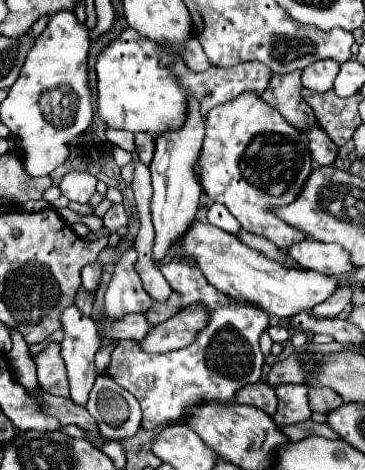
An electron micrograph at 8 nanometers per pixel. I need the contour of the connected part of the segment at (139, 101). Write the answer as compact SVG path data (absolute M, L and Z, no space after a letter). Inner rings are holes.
M125 29L99 57L95 63L95 71L97 71L97 107L99 107L99 115L101 119L115 129L125 129L131 133L149 133L153 137L165 133L165 131L173 131L179 129L185 123L185 115L187 115L187 103L189 103L189 95L195 97L201 103L201 115L207 115L209 109L225 103L225 101L233 101L233 97L241 95L241 93L257 93L257 97L261 97L261 93L267 89L269 79L273 77L273 71L259 63L259 61L249 61L245 65L235 65L229 69L207 69L207 71L191 71L181 57L169 57L165 55L165 49L161 49L161 45L141 37L135 29Z

